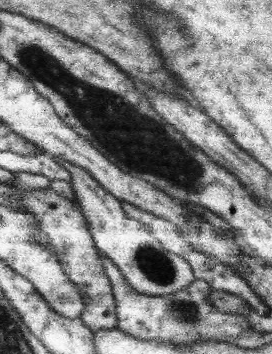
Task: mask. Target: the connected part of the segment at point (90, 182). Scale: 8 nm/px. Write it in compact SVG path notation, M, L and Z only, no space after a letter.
M55 156L55 160L70 172L70 183L74 188L79 210L88 222L92 247L96 247L115 263L133 290L155 296L175 294L183 291L183 288L196 279L187 260L165 250L146 225L129 218L122 209L122 202L107 192L84 168L58 156Z

